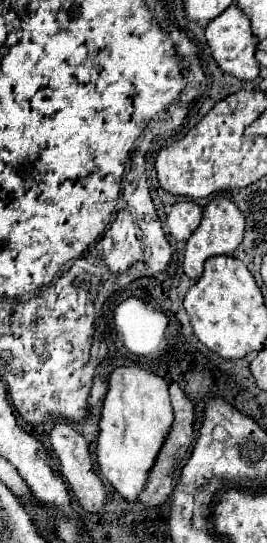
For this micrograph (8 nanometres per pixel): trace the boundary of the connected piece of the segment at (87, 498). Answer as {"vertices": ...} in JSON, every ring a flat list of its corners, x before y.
{"vertices":[[57,423,57,425,53,427,49,439,51,439,51,445,53,445,55,455,57,455,59,461,61,461,61,473,63,473,63,477,67,479,67,483,69,483,69,487,71,487,75,499,79,501,79,505,81,505,87,513,91,513,91,515,101,515,101,513,105,511,107,491,105,491,105,487,103,487,103,481,93,473,93,461,91,461,91,457,89,457,89,449,87,449,85,439,83,439,77,431,73,431,69,425,65,425,65,423]]}

